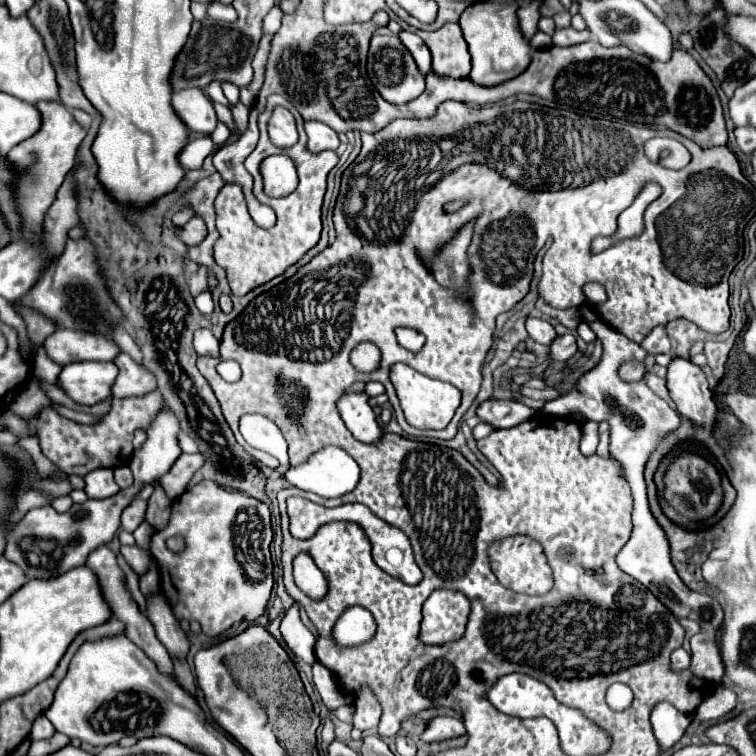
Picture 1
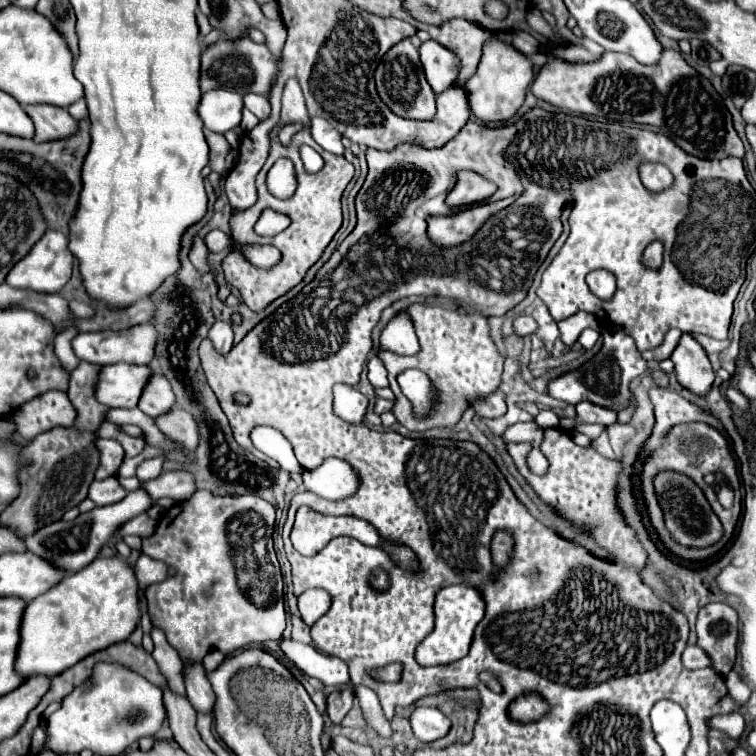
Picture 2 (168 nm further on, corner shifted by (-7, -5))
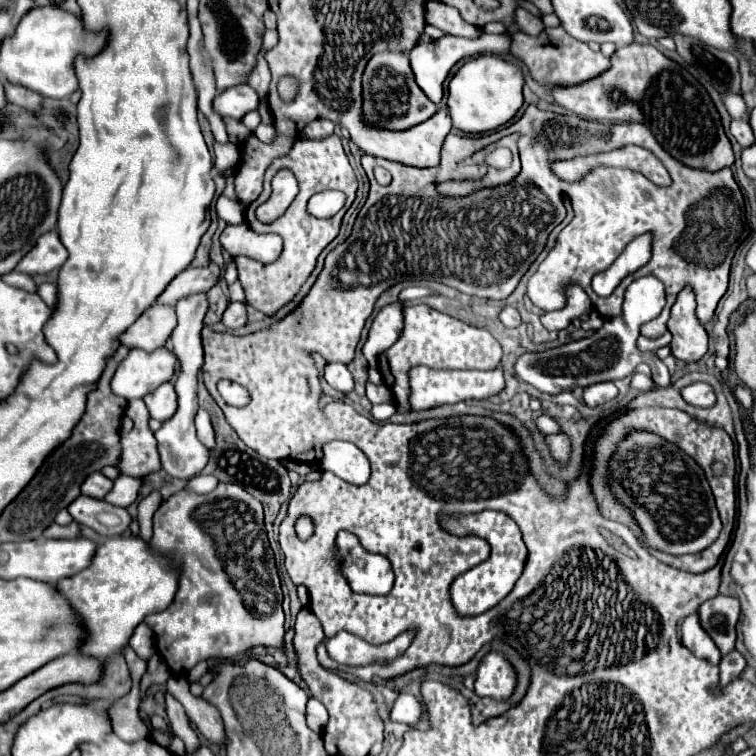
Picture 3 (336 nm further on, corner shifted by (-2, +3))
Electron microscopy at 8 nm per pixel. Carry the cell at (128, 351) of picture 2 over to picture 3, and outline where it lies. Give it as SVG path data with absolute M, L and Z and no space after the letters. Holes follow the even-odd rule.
M153 304L121 336L121 344L129 348L141 348L153 352L155 348L165 346L165 342L171 336L171 330L175 328L175 322L177 318L173 306Z

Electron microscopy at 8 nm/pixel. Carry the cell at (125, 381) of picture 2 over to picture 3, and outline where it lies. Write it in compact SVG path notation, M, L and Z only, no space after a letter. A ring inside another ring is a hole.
M161 346L153 352L133 348L119 364L111 380L111 390L127 400L145 398L151 390L159 388L159 384L169 382L175 374L175 368L177 358L167 346Z

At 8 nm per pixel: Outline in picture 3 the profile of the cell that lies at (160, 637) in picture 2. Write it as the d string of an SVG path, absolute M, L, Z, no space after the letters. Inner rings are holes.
M167 694L167 714L169 714L169 724L171 724L171 730L173 734L177 734L183 742L185 742L185 750L187 754L195 752L199 748L199 736L197 732L191 728L191 722L183 710L183 706L171 696Z

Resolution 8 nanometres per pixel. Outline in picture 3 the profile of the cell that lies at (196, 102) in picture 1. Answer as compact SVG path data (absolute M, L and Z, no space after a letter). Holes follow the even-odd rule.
M247 84L225 90L213 102L213 108L219 116L229 116L235 120L241 120L247 112L257 110L257 106L259 106L259 96Z

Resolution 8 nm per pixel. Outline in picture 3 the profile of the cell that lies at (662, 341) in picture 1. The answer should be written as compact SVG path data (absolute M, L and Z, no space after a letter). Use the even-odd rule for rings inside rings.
M665 332L663 336L659 336L659 338L645 338L645 336L639 336L637 338L637 348L641 350L641 352L655 352L657 348L661 348L661 346L667 346L671 342L671 334L669 332Z

